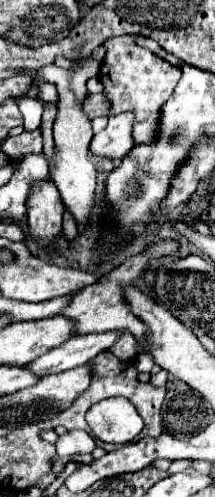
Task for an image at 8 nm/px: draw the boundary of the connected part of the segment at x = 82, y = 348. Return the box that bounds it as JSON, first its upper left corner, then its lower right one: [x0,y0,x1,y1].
[27,331,121,375]

